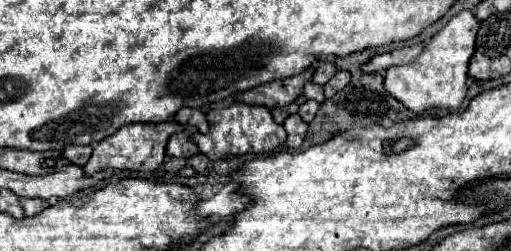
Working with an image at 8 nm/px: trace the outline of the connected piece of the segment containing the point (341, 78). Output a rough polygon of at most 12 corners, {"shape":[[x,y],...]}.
{"shape":[[339,70],[323,88],[325,98],[333,98],[351,78],[349,72]]}

